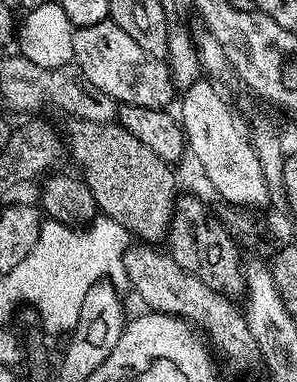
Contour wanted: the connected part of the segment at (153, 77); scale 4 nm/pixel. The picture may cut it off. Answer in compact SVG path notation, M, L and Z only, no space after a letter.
M109 19L100 23L92 23L92 27L74 30L72 39L73 60L92 83L92 87L100 87L116 103L150 107L152 109L169 110L175 104L176 90L170 74L170 66L155 54L146 53L128 31Z

